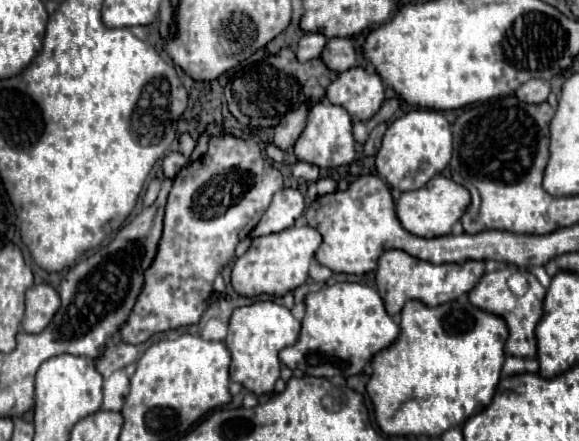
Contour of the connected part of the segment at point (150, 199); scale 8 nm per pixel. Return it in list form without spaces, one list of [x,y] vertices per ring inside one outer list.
[[[152,179],[150,183],[148,183],[148,189],[146,189],[146,195],[144,195],[144,207],[148,207],[148,205],[152,205],[154,201],[156,201],[156,197],[158,197],[158,191],[160,191],[160,181],[158,179]]]

